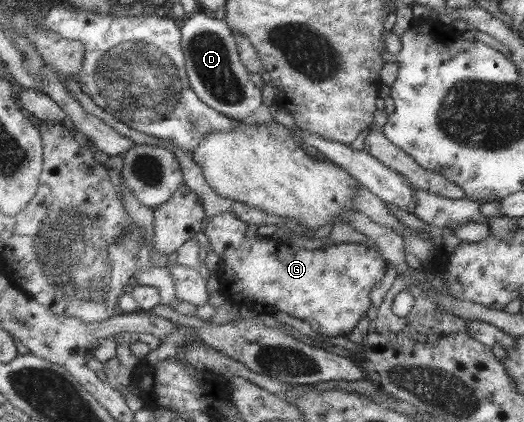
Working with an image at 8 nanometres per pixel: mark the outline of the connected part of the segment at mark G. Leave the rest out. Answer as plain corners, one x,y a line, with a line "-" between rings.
227,211
209,217
203,230
210,250
220,258
215,269
219,285
217,292
225,300
228,298
231,304
255,315
287,314
310,325
315,333
327,337
347,335
366,315
371,305
368,294
384,274
384,262
370,247
360,244
356,246
356,243
334,243
320,249
294,249
283,239
271,239
270,236
257,234
248,238
244,235
246,227
246,223
240,221
235,213

